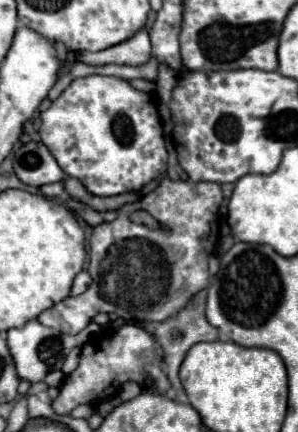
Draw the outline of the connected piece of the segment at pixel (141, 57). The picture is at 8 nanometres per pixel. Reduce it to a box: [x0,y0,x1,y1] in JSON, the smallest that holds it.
[77,29,151,65]

